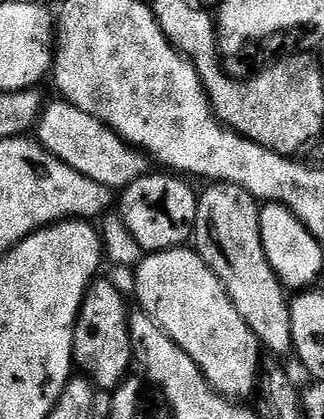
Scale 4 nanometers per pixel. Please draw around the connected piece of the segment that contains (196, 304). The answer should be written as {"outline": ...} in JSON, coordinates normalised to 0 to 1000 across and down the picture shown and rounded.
{"outline":[[[583,587],[537,589],[528,599],[478,599],[454,606],[426,630],[414,656],[414,695],[426,702],[426,723],[441,745],[475,766],[478,780],[497,780],[500,792],[537,816],[546,828],[593,857],[599,874],[623,890],[623,902],[710,957],[738,957],[756,943],[781,945],[796,895],[796,838],[802,821],[793,807],[753,776],[741,747],[728,747],[698,706],[698,695],[611,609]]]}

